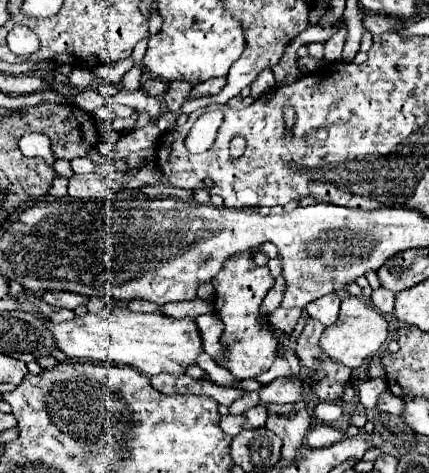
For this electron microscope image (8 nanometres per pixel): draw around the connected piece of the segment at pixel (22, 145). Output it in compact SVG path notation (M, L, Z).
M30 133L24 135L18 141L18 146L25 156L40 156L48 165L52 166L55 162L55 158L51 149L47 148L50 143L45 142L50 142L47 136L38 133Z

